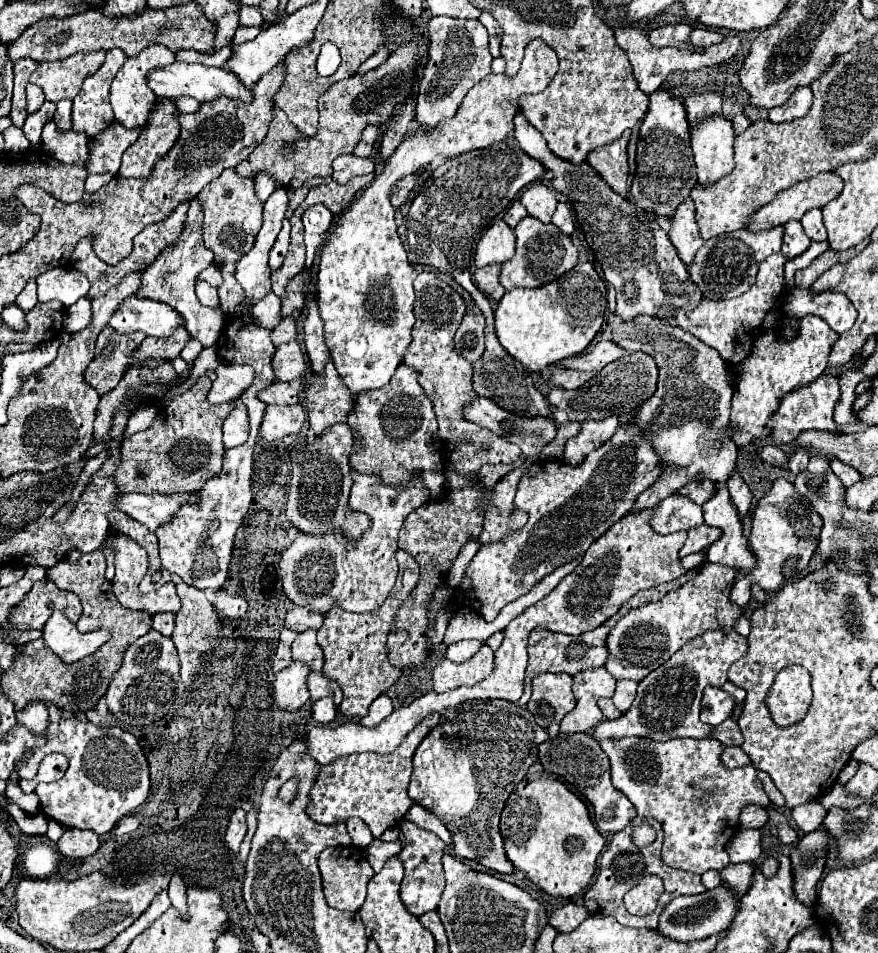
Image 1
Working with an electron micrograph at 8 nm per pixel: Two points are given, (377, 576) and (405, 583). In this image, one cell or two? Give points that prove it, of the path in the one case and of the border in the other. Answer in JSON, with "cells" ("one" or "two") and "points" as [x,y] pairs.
{"cells":"two","points":[[363,613],[372,613],[379,609],[385,600],[389,598],[391,591],[393,591],[398,576],[398,561],[395,556],[398,548]]}

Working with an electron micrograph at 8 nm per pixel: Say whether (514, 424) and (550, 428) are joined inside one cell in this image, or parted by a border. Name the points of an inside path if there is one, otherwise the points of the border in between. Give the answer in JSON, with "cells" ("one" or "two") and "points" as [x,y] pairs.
{"cells":"one","points":[[533,426]]}

